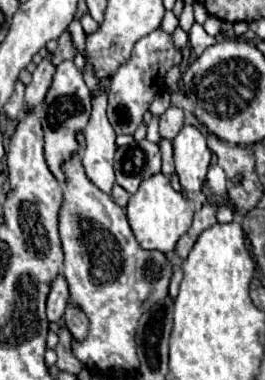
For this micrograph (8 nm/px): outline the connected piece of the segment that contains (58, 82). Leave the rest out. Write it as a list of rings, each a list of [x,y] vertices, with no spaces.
[[[63,61],[57,65],[57,71],[53,75],[53,83],[51,89],[47,91],[47,97],[43,99],[43,103],[39,105],[39,109],[35,109],[43,131],[45,131],[45,159],[47,165],[51,169],[51,173],[55,175],[55,179],[59,183],[65,183],[65,177],[61,173],[61,163],[65,159],[69,159],[75,151],[79,151],[79,143],[75,139],[77,131],[83,131],[87,125],[87,119],[91,115],[91,91],[87,89],[81,71],[75,67],[73,61]]]

